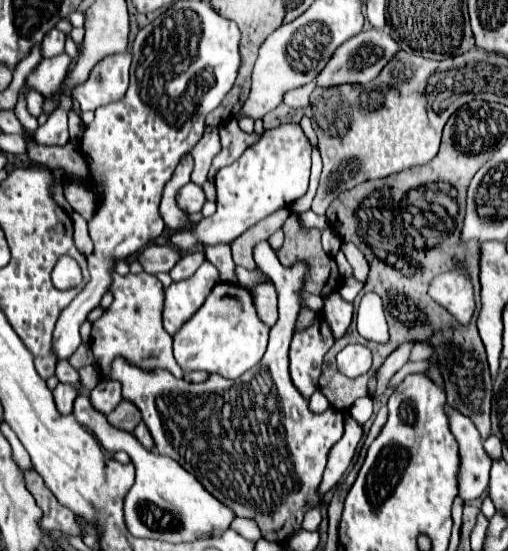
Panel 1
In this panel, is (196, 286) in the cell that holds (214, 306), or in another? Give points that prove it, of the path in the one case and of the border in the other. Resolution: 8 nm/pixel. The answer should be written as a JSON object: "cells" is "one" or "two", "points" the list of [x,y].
{"cells":"two","points":[[173,335],[190,316],[193,316],[202,307],[208,294],[221,283]]}

